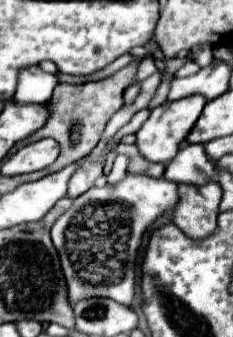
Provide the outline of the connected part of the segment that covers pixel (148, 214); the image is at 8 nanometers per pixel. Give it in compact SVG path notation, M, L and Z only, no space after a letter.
M125 176L125 180L117 184L105 184L105 188L95 186L89 192L75 198L71 208L51 228L51 240L59 254L69 290L69 304L75 306L81 298L111 298L123 306L131 306L135 298L135 262L143 234L149 230L149 226L153 226L157 218L161 218L177 202L177 184L165 178L149 176Z

